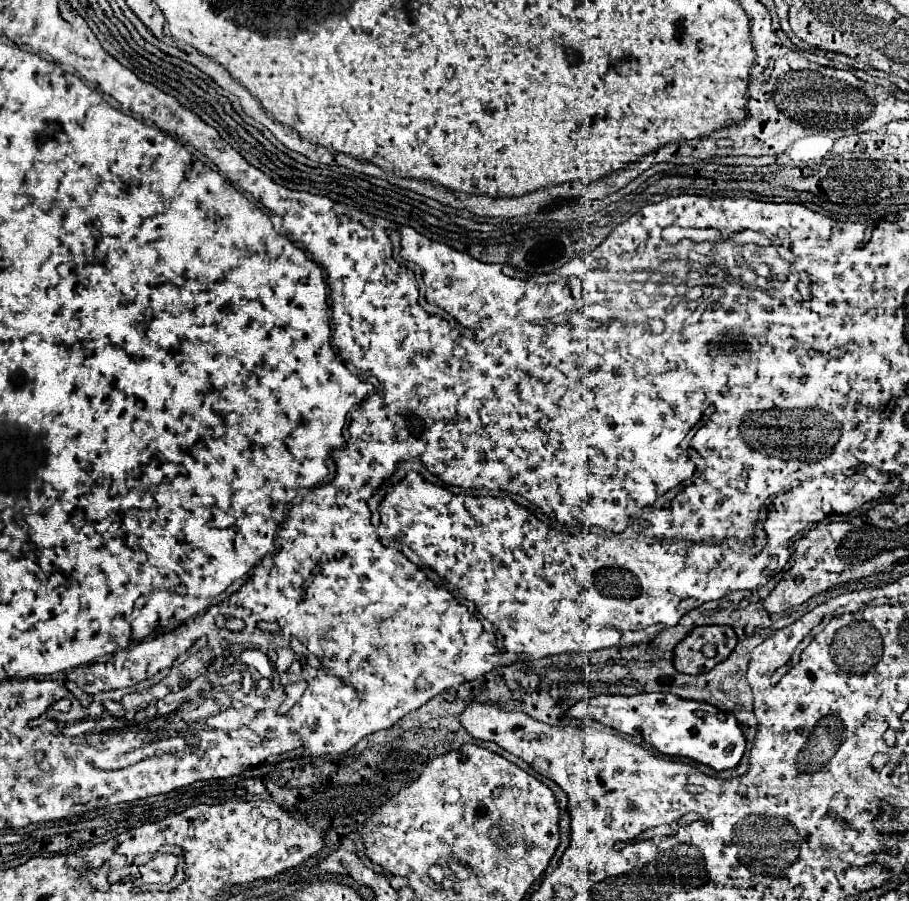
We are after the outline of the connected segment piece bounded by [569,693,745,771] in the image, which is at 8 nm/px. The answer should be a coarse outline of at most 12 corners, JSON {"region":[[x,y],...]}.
{"region":[[671,693],[599,695],[569,717],[641,737],[663,755],[737,767],[735,715]]}

